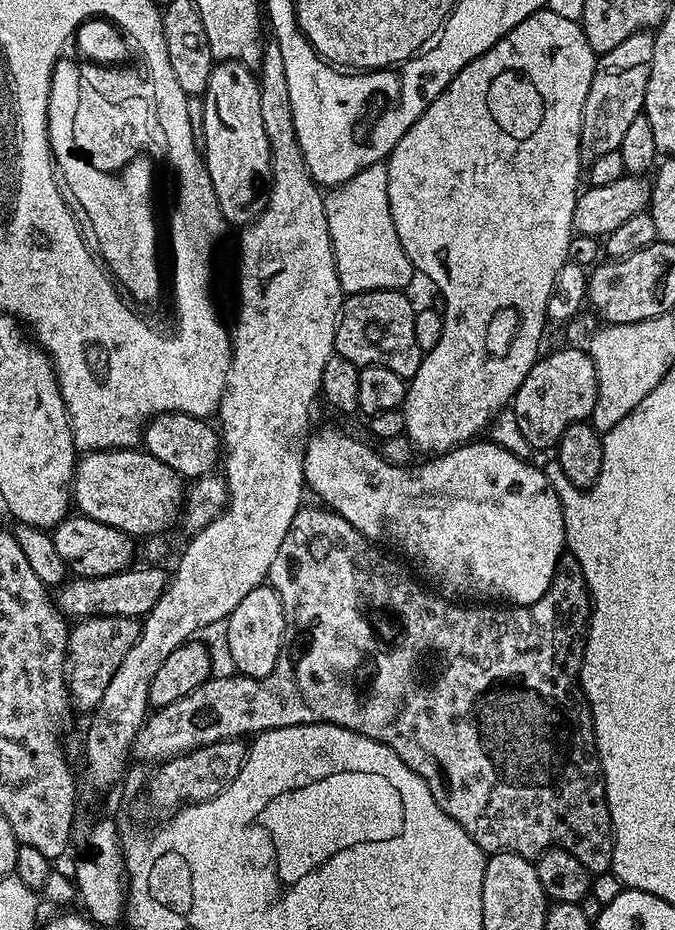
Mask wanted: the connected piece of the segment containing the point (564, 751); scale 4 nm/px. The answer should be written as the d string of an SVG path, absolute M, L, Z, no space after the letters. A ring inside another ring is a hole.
M301 506L297 510L288 533L274 554L274 562L270 562L267 583L278 594L284 607L284 646L274 670L261 680L251 680L239 674L216 674L190 694L178 698L178 702L170 702L170 706L155 709L134 738L132 756L140 760L163 762L173 760L175 756L186 756L196 748L210 746L214 742L248 738L253 734L269 732L272 728L299 724L337 724L390 746L390 750L394 750L394 754L398 754L398 758L402 758L402 762L406 762L406 766L410 766L410 770L414 770L422 782L426 782L434 802L438 802L438 806L442 806L442 810L446 810L446 814L450 814L450 818L454 818L454 822L458 822L458 826L470 834L473 845L481 853L513 852L519 856L535 858L541 856L547 848L565 848L574 854L574 858L578 858L578 862L582 862L582 866L586 866L588 873L609 871L612 866L610 810L606 802L602 766L596 753L592 712L580 690L584 640L588 636L588 614L592 611L592 597L588 595L588 583L582 574L582 566L578 566L571 554L561 556L546 594L533 604L463 608L460 605L463 603L449 602L443 595L435 591L427 592L422 585L415 584L390 557L383 556L376 549L379 547L373 541L354 530L346 518L323 506L315 507Z

